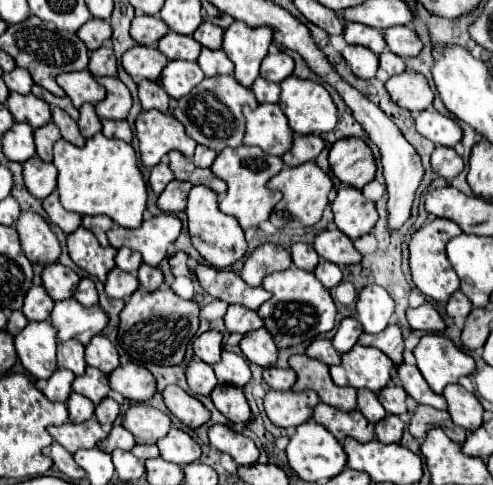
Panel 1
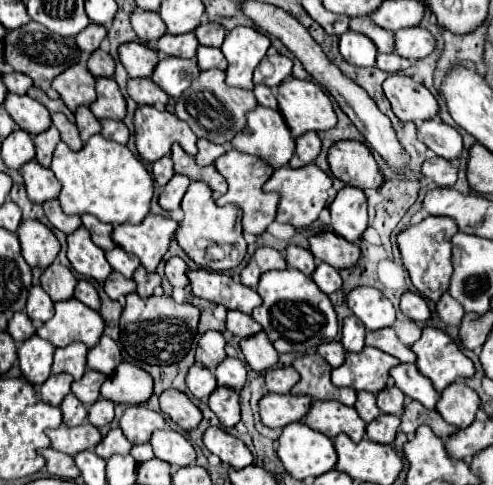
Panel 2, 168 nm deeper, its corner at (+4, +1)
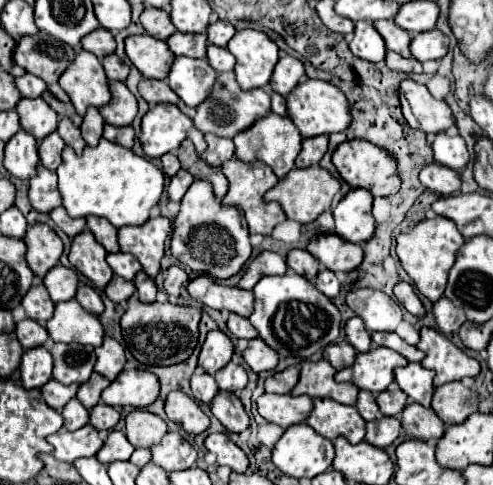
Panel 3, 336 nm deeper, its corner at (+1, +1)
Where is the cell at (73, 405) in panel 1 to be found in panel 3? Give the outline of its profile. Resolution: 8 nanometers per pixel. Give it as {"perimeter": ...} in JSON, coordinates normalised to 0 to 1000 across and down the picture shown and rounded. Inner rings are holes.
{"perimeter":[[[146,821],[130,837],[126,858],[130,858],[130,882],[134,887],[158,887],[158,882],[178,874],[178,845],[154,821]]]}

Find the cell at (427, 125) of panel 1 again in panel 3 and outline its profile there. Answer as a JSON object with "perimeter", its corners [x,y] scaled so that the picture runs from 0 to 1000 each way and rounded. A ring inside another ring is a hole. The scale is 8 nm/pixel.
{"perimeter":[[[892,272],[884,285],[880,285],[880,330],[905,346],[917,346],[925,355],[941,355],[949,330],[953,330],[953,318],[949,318],[949,305],[941,297],[941,285],[933,276],[925,280],[913,280],[909,272]]]}

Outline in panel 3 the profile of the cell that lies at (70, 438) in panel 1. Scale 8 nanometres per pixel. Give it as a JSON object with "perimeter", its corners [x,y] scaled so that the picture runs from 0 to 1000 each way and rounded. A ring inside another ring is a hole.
{"perimeter":[[[174,874],[166,887],[150,887],[150,891],[126,882],[114,895],[101,895],[93,907],[110,920],[110,940],[138,957],[158,944],[191,940],[211,915],[203,907],[195,882],[187,882],[183,874]]]}

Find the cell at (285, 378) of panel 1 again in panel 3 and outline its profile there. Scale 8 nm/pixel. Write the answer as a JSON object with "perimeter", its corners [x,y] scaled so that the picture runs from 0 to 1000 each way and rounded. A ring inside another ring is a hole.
{"perimeter":[[[588,755],[576,767],[564,767],[540,779],[540,808],[584,812],[600,796],[604,779],[609,779],[609,763],[600,755]]]}

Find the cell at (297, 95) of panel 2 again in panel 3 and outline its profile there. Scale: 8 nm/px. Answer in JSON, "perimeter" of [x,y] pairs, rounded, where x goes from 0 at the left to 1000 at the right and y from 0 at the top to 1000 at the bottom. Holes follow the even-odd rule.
{"perimeter":[[[617,165],[609,169],[584,198],[580,198],[580,219],[584,219],[584,239],[609,268],[613,285],[637,285],[649,276],[677,276],[694,272],[710,260],[714,239],[710,239],[710,210],[702,194],[677,177],[673,169],[657,165]]]}

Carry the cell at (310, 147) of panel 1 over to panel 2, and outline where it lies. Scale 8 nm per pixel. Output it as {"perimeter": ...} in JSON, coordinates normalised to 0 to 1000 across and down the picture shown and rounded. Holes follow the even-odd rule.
{"perimeter":[[[623,272],[623,276],[606,280],[598,289],[598,297],[602,297],[602,305],[598,305],[598,318],[586,334],[590,346],[611,346],[619,338],[631,338],[643,326],[647,309],[651,309],[651,289],[639,272]]]}

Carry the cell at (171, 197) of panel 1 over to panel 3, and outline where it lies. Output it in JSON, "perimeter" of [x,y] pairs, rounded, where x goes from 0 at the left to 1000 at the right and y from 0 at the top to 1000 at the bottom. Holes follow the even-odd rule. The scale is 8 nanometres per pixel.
{"perimeter":[[[361,351],[361,359],[345,371],[345,384],[341,384],[341,408],[349,416],[365,416],[377,400],[377,392],[385,388],[385,379],[394,375],[394,367],[385,363],[385,355],[377,351]]]}

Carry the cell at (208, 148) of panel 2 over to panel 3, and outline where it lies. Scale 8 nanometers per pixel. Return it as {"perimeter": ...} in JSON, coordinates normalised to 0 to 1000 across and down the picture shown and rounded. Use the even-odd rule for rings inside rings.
{"perimeter":[[[418,276],[418,293],[422,293],[422,305],[418,313],[406,318],[418,338],[450,342],[458,330],[475,322],[475,293],[467,285],[442,285],[442,280]]]}

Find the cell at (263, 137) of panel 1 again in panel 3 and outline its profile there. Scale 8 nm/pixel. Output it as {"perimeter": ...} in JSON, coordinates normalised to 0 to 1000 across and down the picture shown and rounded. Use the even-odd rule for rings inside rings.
{"perimeter":[[[552,231],[527,247],[519,247],[503,268],[491,268],[483,280],[475,280],[475,297],[479,297],[483,330],[491,330],[491,334],[527,330],[540,342],[548,342],[564,367],[576,367],[596,346],[596,330],[609,313],[613,280],[609,280],[604,264],[596,264],[596,252],[588,243],[576,243],[576,239],[564,239]]]}

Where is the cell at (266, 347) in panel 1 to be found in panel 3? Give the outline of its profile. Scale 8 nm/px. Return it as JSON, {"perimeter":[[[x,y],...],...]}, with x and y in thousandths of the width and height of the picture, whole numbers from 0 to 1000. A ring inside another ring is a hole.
{"perimeter":[[[527,697],[503,705],[503,718],[491,726],[491,738],[519,771],[535,763],[556,763],[564,751],[564,730],[548,713],[540,713],[535,701]]]}

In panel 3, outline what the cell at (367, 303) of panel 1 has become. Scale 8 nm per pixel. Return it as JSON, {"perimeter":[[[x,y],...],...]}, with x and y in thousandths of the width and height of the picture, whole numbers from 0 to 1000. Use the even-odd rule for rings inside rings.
{"perimeter":[[[714,598],[702,610],[702,627],[738,660],[746,685],[799,685],[815,664],[815,635],[807,623],[771,598]]]}

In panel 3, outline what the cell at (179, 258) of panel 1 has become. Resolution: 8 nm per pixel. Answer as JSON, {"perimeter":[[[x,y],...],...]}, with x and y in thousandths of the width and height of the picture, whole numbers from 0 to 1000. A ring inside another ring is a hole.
{"perimeter":[[[345,548],[333,561],[333,598],[353,614],[365,610],[365,598],[377,581],[381,581],[381,565],[365,548]]]}

